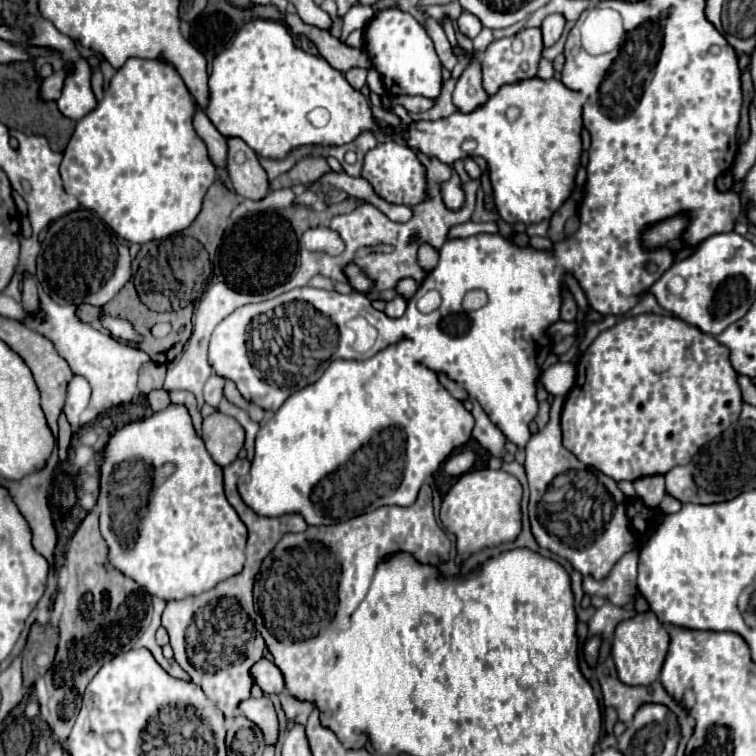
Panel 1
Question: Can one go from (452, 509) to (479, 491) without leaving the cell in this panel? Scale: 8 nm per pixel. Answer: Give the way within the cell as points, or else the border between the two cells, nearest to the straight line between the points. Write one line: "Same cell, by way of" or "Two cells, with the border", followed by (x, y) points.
Same cell, by way of (455, 505)

